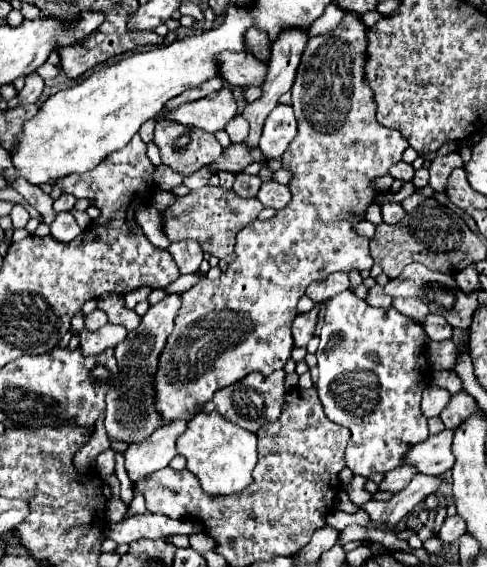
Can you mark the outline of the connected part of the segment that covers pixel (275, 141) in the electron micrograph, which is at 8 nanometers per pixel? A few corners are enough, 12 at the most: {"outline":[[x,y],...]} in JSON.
{"outline":[[277,105],[265,119],[259,149],[279,159],[295,135],[293,107]]}

